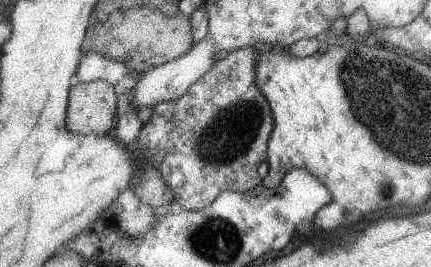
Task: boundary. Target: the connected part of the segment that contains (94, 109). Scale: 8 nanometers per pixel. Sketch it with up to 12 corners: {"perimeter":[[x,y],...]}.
{"perimeter":[[109,81],[75,82],[65,126],[113,132],[118,92]]}

